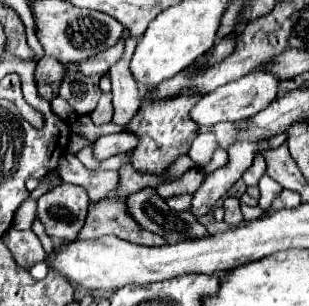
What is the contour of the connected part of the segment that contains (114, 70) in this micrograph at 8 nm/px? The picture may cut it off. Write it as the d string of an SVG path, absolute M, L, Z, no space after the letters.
M130 36L126 40L126 50L124 56L120 58L120 62L116 62L110 70L108 76L112 80L112 104L114 104L114 118L112 122L126 126L130 122L130 118L136 114L138 106L140 106L140 94L138 94L138 86L136 80L132 78L132 72L128 70L134 48L138 44L138 38Z

